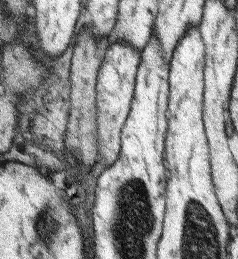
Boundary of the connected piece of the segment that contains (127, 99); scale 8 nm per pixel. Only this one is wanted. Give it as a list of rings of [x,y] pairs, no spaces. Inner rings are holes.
[[[117,43],[107,51],[107,58],[101,66],[97,87],[99,91],[97,127],[100,133],[100,152],[105,155],[107,164],[113,166],[123,151],[123,130],[131,115],[132,106],[137,95],[139,70],[142,68],[143,50],[133,47],[131,43]]]

